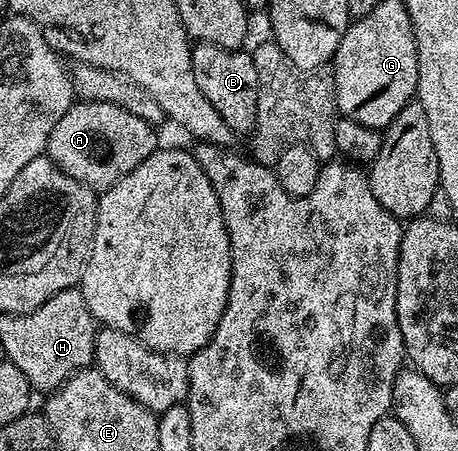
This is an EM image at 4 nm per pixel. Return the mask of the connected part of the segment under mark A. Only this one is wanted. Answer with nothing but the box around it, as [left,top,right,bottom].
[45,100,157,192]

